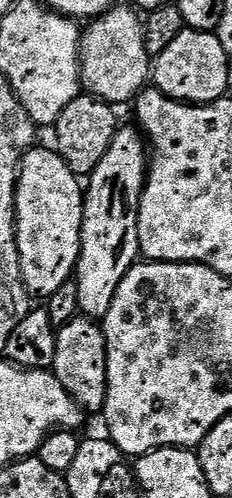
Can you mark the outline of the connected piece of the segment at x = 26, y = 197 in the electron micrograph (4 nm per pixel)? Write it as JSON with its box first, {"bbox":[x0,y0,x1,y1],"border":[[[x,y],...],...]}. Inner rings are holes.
{"bbox":[16,148,84,300],"border":[[[33,148],[20,162],[16,179],[16,243],[20,253],[22,280],[29,295],[41,294],[48,300],[62,285],[73,277],[76,262],[80,259],[80,233],[84,219],[84,190],[81,179],[62,160],[55,149]]]}

